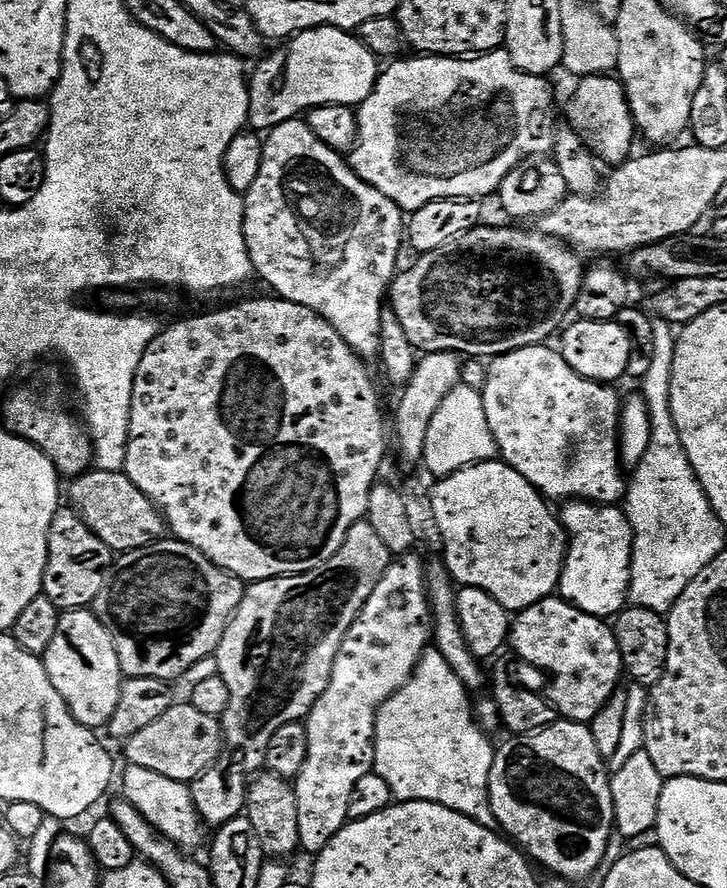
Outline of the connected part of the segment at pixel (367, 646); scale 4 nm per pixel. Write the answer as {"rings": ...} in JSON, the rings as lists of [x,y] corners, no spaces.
{"rings":[[[416,554],[397,555],[393,559],[392,565],[386,570],[382,582],[378,582],[378,586],[374,586],[374,594],[370,594],[366,606],[362,606],[354,626],[350,626],[350,630],[338,650],[338,658],[334,658],[334,670],[330,674],[330,686],[326,686],[322,698],[312,707],[312,711],[306,717],[306,727],[308,729],[306,766],[302,766],[302,770],[297,774],[294,781],[296,797],[298,798],[298,838],[300,839],[300,847],[305,853],[307,851],[312,852],[311,854],[320,853],[332,841],[334,834],[338,834],[338,830],[342,830],[345,824],[349,823],[348,807],[350,806],[350,793],[354,791],[354,786],[360,779],[366,778],[366,774],[373,771],[376,762],[376,709],[381,704],[385,704],[398,690],[402,690],[402,686],[408,684],[412,675],[416,672],[418,662],[423,658],[424,653],[429,651],[431,640],[432,606],[428,602],[428,581],[426,579],[425,561],[420,561]]]}

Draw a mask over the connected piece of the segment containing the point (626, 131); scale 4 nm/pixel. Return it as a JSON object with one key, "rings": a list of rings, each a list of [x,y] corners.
{"rings":[[[615,75],[585,76],[572,92],[572,101],[568,104],[567,127],[576,131],[578,138],[592,151],[601,165],[619,166],[625,164],[633,155],[638,133],[624,85]]]}

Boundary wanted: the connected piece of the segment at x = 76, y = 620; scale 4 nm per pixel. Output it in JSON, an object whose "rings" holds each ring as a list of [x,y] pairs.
{"rings":[[[78,608],[74,612],[64,612],[58,622],[58,634],[54,634],[50,650],[46,650],[42,659],[50,682],[54,682],[54,690],[62,694],[77,722],[100,730],[114,718],[122,683],[118,650],[114,650],[114,642],[95,611]]]}

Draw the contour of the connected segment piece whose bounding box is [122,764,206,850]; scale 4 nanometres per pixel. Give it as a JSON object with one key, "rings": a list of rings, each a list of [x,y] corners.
{"rings":[[[128,764],[124,772],[124,792],[123,799],[128,800],[140,813],[146,818],[146,822],[150,822],[150,826],[157,828],[167,840],[172,840],[180,845],[181,848],[188,850],[196,848],[204,840],[204,832],[206,833],[206,825],[201,820],[198,810],[194,806],[194,798],[192,797],[192,789],[183,780],[175,780],[174,778],[166,778],[166,774],[154,774],[154,770],[146,770],[146,766],[134,766]]]}

